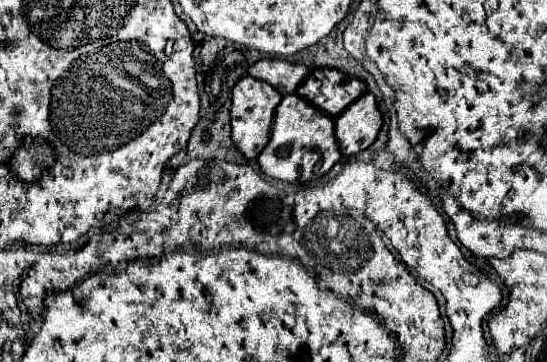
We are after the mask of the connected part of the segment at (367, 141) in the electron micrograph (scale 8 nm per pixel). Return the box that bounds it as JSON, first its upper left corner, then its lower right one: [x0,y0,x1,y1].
[336,93,382,155]

